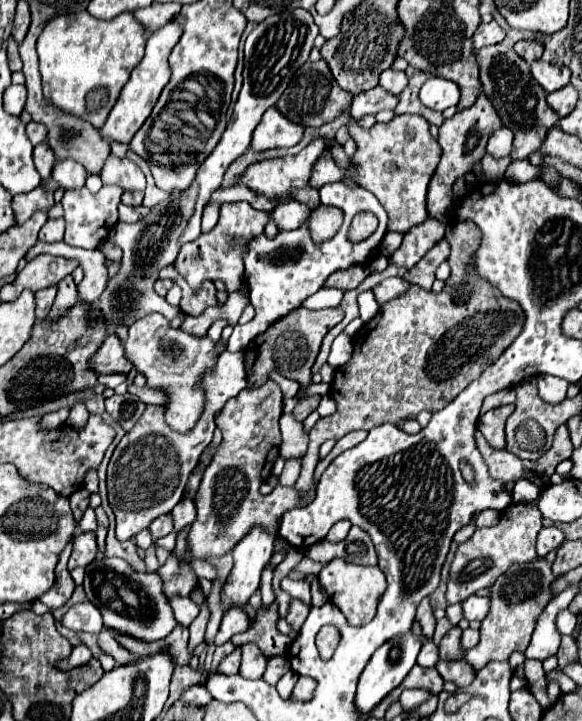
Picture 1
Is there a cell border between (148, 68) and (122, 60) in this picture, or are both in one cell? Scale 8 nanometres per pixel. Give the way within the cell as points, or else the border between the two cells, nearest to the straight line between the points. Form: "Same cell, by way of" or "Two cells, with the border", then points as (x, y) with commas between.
Two cells, with the border (99, 129), (106, 123), (110, 110), (118, 101), (122, 88), (128, 83), (132, 70), (144, 57), (147, 36)

